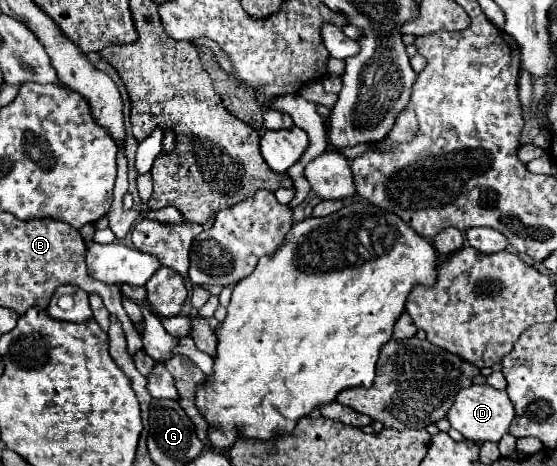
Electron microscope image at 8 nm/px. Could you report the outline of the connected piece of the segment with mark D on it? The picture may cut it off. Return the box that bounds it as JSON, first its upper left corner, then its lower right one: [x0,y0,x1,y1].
[448,384,514,442]

